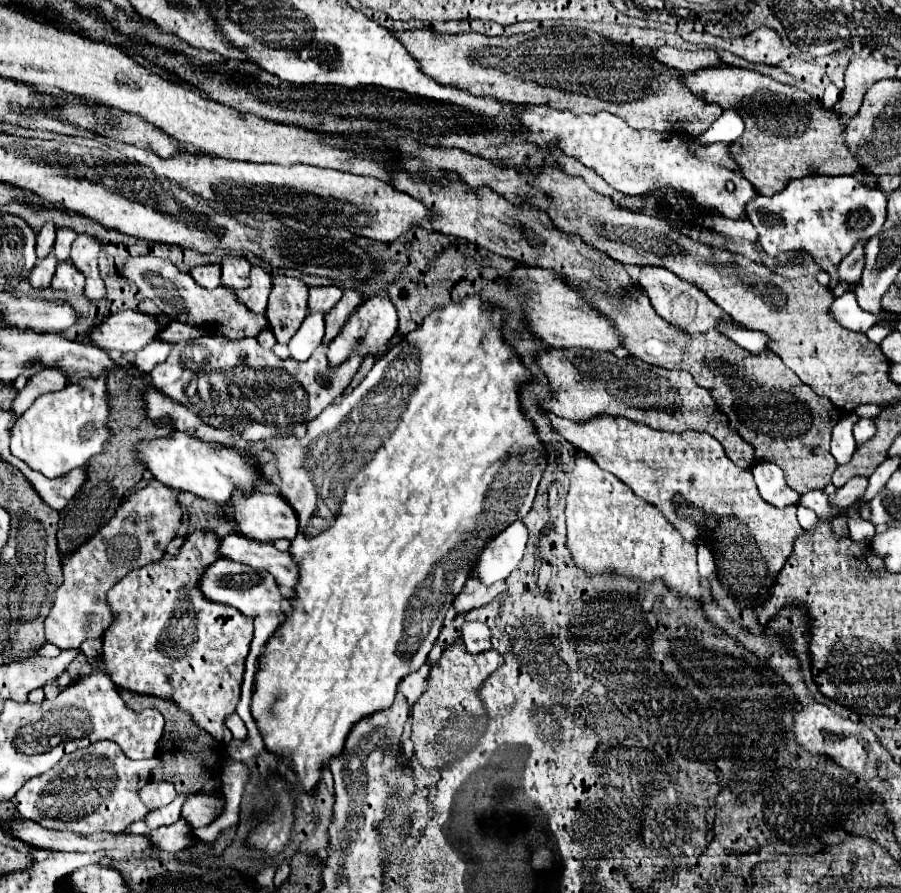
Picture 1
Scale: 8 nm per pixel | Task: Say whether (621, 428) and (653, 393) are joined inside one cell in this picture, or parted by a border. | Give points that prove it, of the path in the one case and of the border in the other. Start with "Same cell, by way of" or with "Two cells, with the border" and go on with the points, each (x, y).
Two cells, with the border (607, 415), (609, 415), (609, 418), (630, 419), (630, 421), (636, 423), (644, 423), (644, 425), (648, 425), (649, 427)

